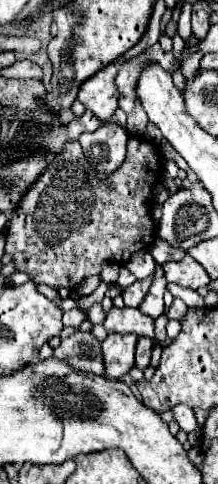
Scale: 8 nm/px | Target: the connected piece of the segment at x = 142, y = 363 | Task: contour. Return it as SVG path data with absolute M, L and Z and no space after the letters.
M138 338L138 346L136 346L136 366L140 370L146 370L150 366L150 350L152 350L154 342L148 342L148 338Z

